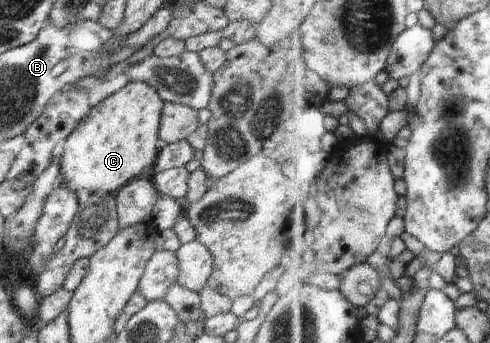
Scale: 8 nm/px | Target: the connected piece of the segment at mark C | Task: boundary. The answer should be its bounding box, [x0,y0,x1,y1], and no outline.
[58,82,164,194]

